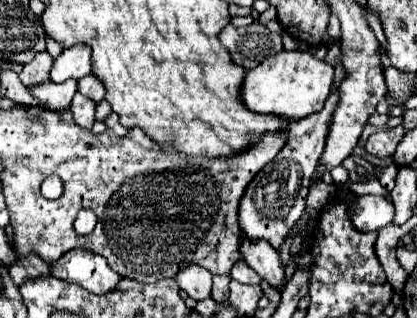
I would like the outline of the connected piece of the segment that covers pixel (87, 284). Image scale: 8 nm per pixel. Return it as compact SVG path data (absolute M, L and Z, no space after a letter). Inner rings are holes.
M73 249L67 251L57 263L51 265L51 275L77 283L95 295L103 295L117 285L121 279L107 263L105 257L91 253L87 249Z

